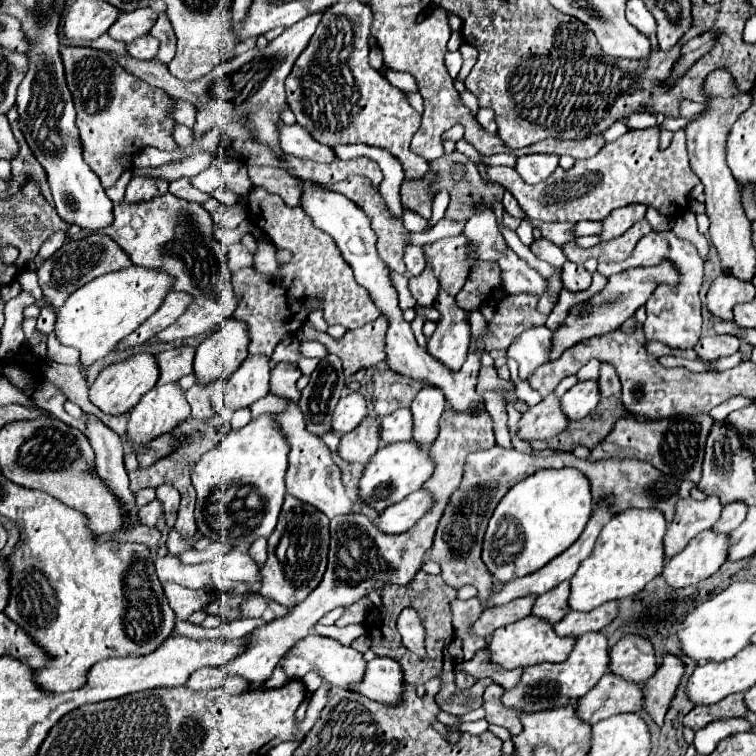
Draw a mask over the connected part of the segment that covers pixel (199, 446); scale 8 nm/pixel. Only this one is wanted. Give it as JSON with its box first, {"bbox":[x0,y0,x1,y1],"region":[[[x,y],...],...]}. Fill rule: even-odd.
{"bbox":[130,418,228,540],"region":[[[188,418],[188,422],[182,422],[182,424],[174,430],[174,434],[180,436],[182,440],[184,440],[186,434],[190,434],[190,438],[184,440],[174,454],[170,454],[170,456],[158,460],[158,462],[156,462],[154,466],[150,466],[150,468],[142,468],[142,470],[130,474],[130,490],[132,490],[132,492],[138,492],[138,490],[142,490],[142,488],[156,488],[156,486],[160,486],[160,484],[172,484],[172,486],[180,492],[182,502],[180,502],[178,520],[176,520],[176,526],[174,526],[174,528],[176,528],[176,530],[182,534],[182,538],[186,538],[186,540],[192,540],[194,534],[196,534],[196,530],[198,530],[198,528],[196,528],[196,522],[194,522],[196,492],[192,490],[192,484],[190,484],[190,478],[188,478],[188,470],[200,460],[200,456],[202,456],[204,452],[208,452],[210,448],[214,448],[214,446],[224,438],[226,432],[228,432],[228,426],[216,426],[216,424],[212,424],[212,422],[200,422],[200,420]]]}

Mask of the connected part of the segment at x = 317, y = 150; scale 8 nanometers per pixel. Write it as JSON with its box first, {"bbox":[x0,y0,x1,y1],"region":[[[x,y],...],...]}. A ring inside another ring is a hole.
{"bbox":[276,122,336,162],"region":[[[278,122],[276,130],[278,130],[282,150],[286,154],[292,154],[298,158],[312,158],[316,162],[332,162],[332,158],[336,158],[330,146],[316,142],[300,124],[288,126],[284,122]]]}

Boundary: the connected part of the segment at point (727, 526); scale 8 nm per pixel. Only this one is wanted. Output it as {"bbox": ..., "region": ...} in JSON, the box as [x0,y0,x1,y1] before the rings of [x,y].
{"bbox":[712,504,748,534],"region":[[[732,504],[732,506],[724,508],[720,520],[712,526],[712,530],[718,532],[718,534],[730,534],[736,526],[740,526],[746,512],[748,512],[748,508],[740,506],[740,504]]]}

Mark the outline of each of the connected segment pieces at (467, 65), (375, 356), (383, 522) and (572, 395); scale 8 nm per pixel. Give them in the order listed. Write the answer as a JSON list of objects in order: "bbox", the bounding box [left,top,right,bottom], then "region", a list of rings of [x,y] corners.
[{"bbox":[457,44,478,81],"region":[[[461,44],[460,47],[459,51],[463,57],[463,66],[457,76],[457,79],[464,81],[477,61],[478,51],[474,46],[469,44]]]},{"bbox":[296,315,388,376],"region":[[[381,315],[362,328],[347,331],[342,340],[332,340],[324,332],[314,330],[310,326],[310,321],[307,320],[296,333],[296,337],[298,340],[316,340],[324,344],[328,352],[346,356],[346,374],[352,376],[358,370],[372,368],[384,360],[387,329],[388,321],[385,316]]]},{"bbox":[372,488,432,534],"region":[[[420,488],[402,502],[396,502],[382,510],[378,518],[372,520],[372,524],[382,534],[402,534],[424,516],[424,510],[428,510],[428,506],[432,506],[432,494],[430,490]]]},{"bbox":[560,382,600,420],"region":[[[578,382],[560,398],[560,408],[568,420],[582,420],[600,402],[600,390],[596,382]]]}]

